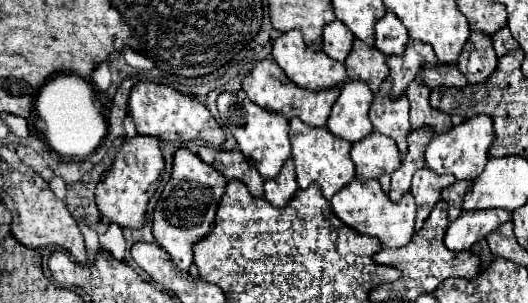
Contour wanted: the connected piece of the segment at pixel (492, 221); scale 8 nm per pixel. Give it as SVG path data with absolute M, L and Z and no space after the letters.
M493 208L491 212L463 212L455 222L449 224L443 242L451 252L469 250L475 242L491 234L507 220L511 220L511 214L499 212L499 208Z

